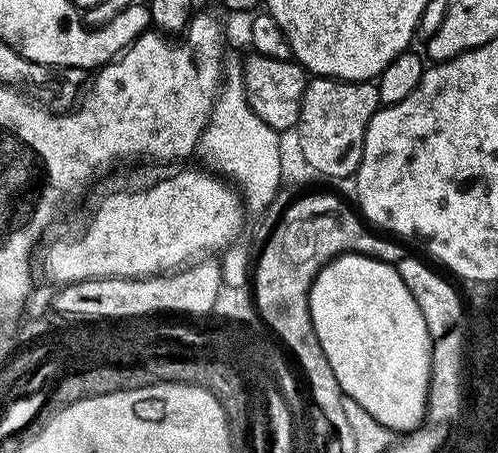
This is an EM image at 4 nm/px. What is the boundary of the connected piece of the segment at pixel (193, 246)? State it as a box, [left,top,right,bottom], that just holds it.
[43,168,244,284]

